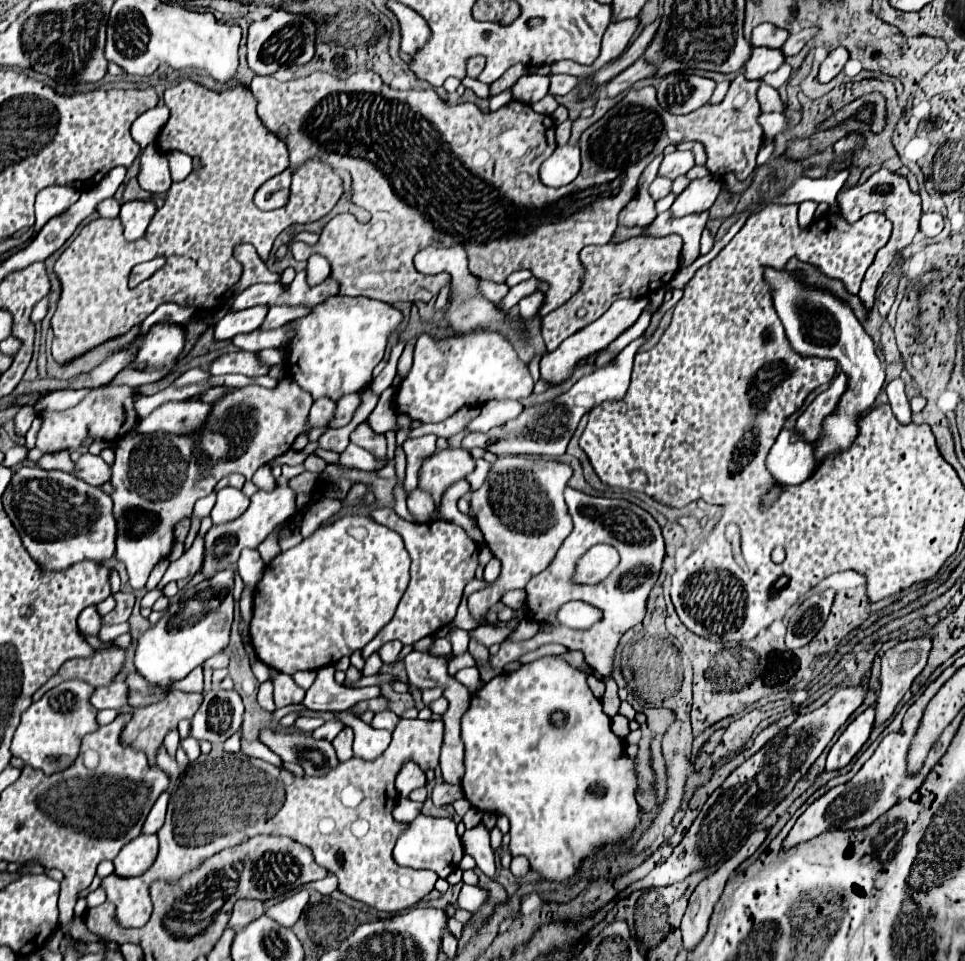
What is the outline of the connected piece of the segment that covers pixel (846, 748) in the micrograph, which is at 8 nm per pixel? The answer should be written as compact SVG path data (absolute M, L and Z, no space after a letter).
M875 705L865 709L853 723L847 725L847 729L841 733L841 737L827 755L827 767L825 767L827 771L845 767L859 753L859 749L865 745L865 741L871 735L873 717L875 717Z

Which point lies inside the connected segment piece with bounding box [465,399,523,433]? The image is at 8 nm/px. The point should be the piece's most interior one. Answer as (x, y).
(494, 413)

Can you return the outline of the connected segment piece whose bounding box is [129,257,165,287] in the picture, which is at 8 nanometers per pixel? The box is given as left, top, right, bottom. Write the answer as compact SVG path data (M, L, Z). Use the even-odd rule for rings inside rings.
M157 257L157 259L147 261L147 263L141 263L141 265L135 265L135 269L131 271L131 277L129 277L129 287L137 287L141 281L149 279L163 265L165 265L165 259L163 257Z

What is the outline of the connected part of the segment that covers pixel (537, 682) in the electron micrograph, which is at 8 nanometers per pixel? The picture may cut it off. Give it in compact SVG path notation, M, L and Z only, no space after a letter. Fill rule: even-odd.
M545 655L533 663L523 665L517 671L511 673L501 673L497 677L493 677L487 685L483 685L479 691L475 691L471 695L471 703L469 709L463 713L461 717L461 738L465 743L465 777L463 777L463 795L473 803L475 809L479 811L489 811L489 813L501 813L507 815L511 821L511 843L509 843L509 851L513 857L523 855L529 859L531 867L551 879L551 881L563 881L567 877L571 877L577 869L583 857L591 855L595 851L597 845L603 843L617 843L623 837L627 837L629 833L633 833L635 825L637 825L637 817L639 817L639 805L635 801L635 787L637 787L637 779L635 779L635 771L633 771L633 759L625 755L625 743L623 739L615 737L611 731L611 719L603 713L603 705L599 699L593 697L591 689L587 683L589 673L571 667L563 657L555 657L555 655Z

